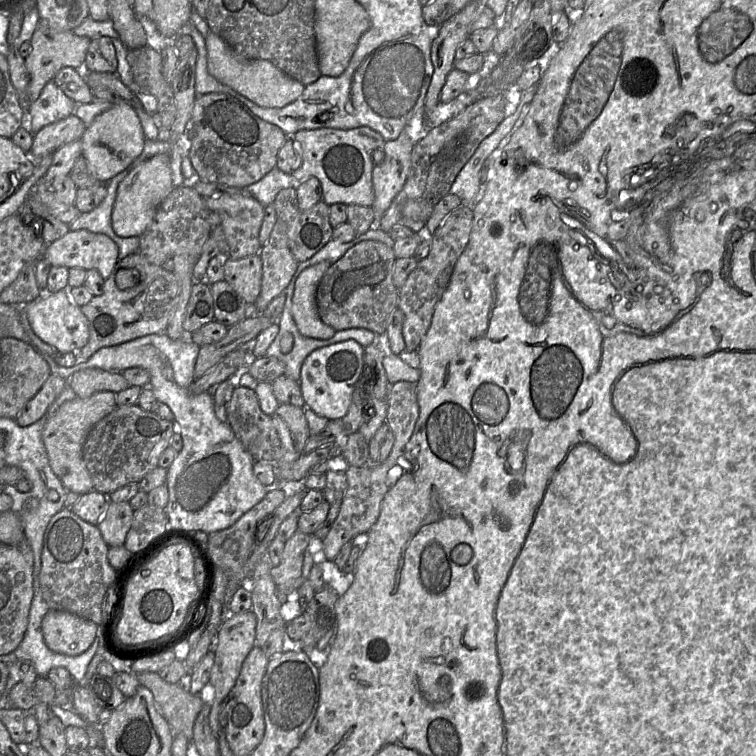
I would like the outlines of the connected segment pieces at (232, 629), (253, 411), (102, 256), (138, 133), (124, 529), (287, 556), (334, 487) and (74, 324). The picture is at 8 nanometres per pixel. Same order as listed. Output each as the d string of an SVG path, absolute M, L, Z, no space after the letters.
M247 611L237 615L229 614L216 634L213 647L215 661L209 679L209 682L214 690L214 698L209 714L209 722L212 732L217 739L221 729L219 720L221 704L234 687L242 668L242 664L255 645L256 624L257 618L253 611Z
M244 386L233 390L227 403L227 423L255 461L276 463L282 458L283 448L273 419L262 411L255 390Z
M80 229L47 244L42 258L51 266L95 269L106 279L118 262L118 246L106 234Z
M128 102L112 103L112 107L104 111L87 126L80 138L82 156L86 160L89 172L99 181L110 181L125 170L143 151L146 137L140 119Z
M108 502L97 528L109 548L124 545L133 516L134 511L129 502Z
M297 530L285 542L280 563L271 569L271 576L279 590L292 590L294 582L302 576L303 559L310 540L310 534L306 534Z
M328 470L325 474L326 486L322 493L324 500L330 504L330 510L324 523L313 534L320 540L323 540L329 533L331 525L337 518L347 490L347 476L345 472Z
M69 290L55 293L44 292L35 301L26 304L24 313L33 331L46 343L62 352L77 352L86 345L89 339L89 323L81 310L75 304Z

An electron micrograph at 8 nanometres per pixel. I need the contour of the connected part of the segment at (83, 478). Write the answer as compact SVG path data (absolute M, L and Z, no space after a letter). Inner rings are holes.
M100 391L87 398L66 401L53 414L46 415L42 441L53 472L69 492L83 495L94 490L83 459L83 444L91 428L117 406L116 392Z

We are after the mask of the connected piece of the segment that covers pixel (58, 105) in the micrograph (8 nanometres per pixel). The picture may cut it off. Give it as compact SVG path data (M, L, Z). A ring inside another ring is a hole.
M51 80L25 111L22 127L35 134L43 127L73 114L77 105Z

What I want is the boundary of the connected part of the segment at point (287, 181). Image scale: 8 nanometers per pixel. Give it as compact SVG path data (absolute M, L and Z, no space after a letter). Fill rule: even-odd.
M277 166L270 170L259 181L248 185L245 189L265 208L272 204L277 193L283 188L293 186L297 189L297 181L291 174L286 174Z

